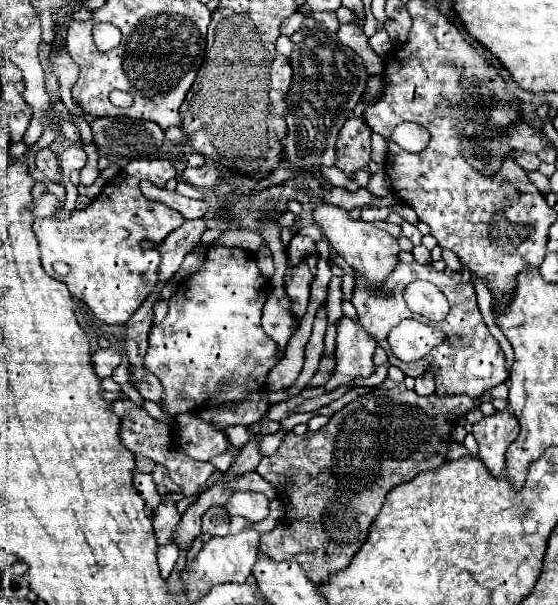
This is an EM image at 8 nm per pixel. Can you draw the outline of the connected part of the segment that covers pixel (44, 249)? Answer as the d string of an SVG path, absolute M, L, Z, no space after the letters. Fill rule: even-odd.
M168 159L130 161L104 185L100 195L86 209L74 211L72 217L64 221L52 217L34 221L44 271L56 281L62 281L74 297L84 301L90 311L108 325L126 325L152 291L152 285L156 285L160 253L158 249L142 249L142 241L150 239L160 245L168 233L186 221L176 209L146 199L138 183L146 179L164 188L176 175L176 165Z

